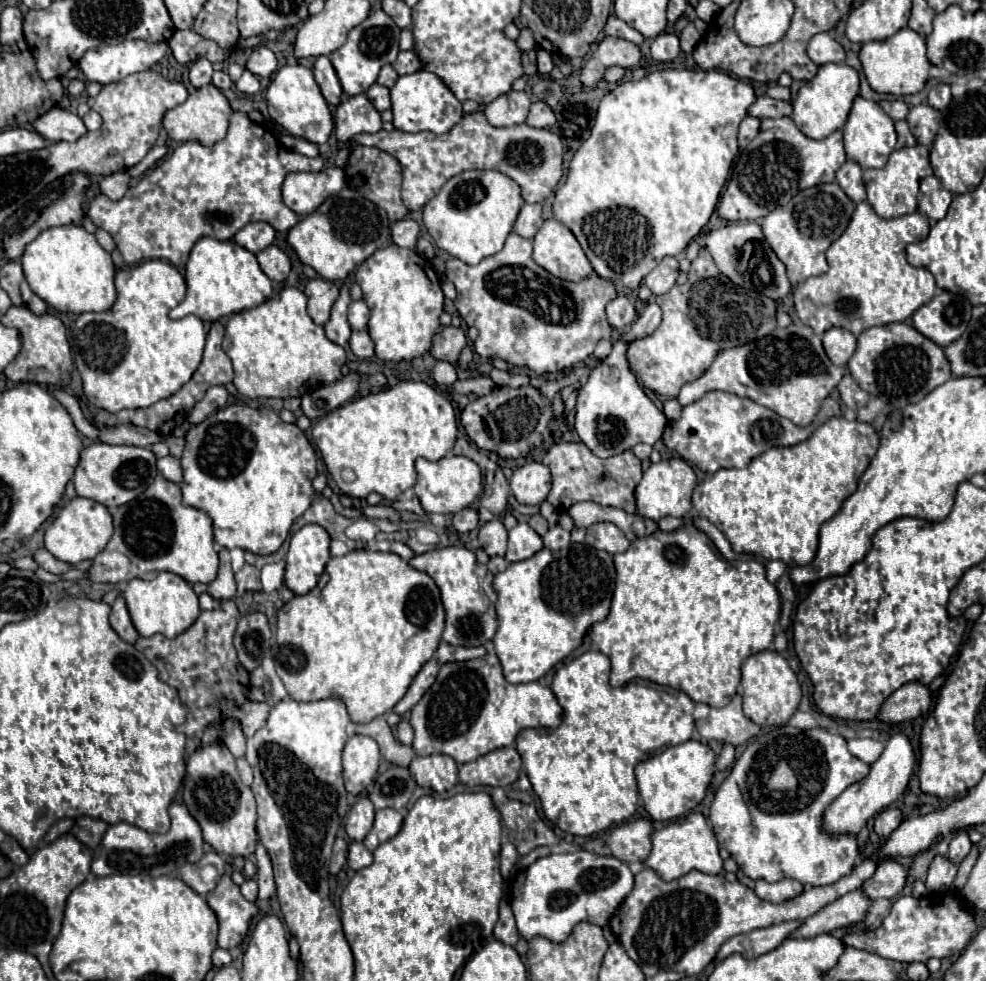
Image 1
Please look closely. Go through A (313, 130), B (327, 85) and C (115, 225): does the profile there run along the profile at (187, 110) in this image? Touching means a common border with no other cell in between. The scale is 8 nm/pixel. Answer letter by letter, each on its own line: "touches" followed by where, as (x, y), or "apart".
A: apart
B: apart
C: touches (215, 141)

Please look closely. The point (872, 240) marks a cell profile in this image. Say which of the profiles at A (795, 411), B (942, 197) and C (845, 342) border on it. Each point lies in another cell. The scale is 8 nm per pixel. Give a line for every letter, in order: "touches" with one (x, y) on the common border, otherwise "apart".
A: touches (809, 326)
B: touches (925, 215)
C: touches (840, 327)

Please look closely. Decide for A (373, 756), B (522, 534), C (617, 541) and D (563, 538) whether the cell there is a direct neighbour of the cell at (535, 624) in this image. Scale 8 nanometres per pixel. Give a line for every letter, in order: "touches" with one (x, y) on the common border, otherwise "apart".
A: apart
B: touches (527, 557)
C: touches (598, 549)
D: touches (557, 551)

